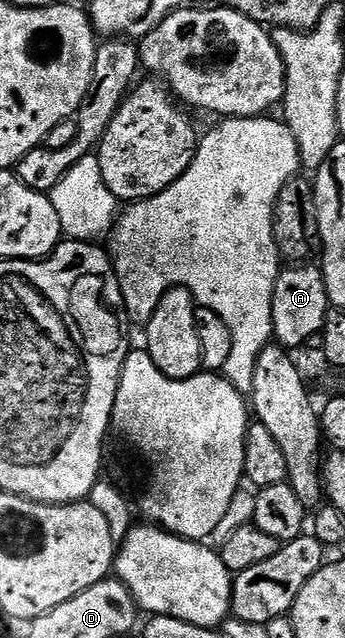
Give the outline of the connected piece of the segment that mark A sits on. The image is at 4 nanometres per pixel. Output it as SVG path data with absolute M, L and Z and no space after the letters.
M295 263L280 268L273 287L273 337L282 348L296 351L323 332L329 302L322 268L315 263Z

